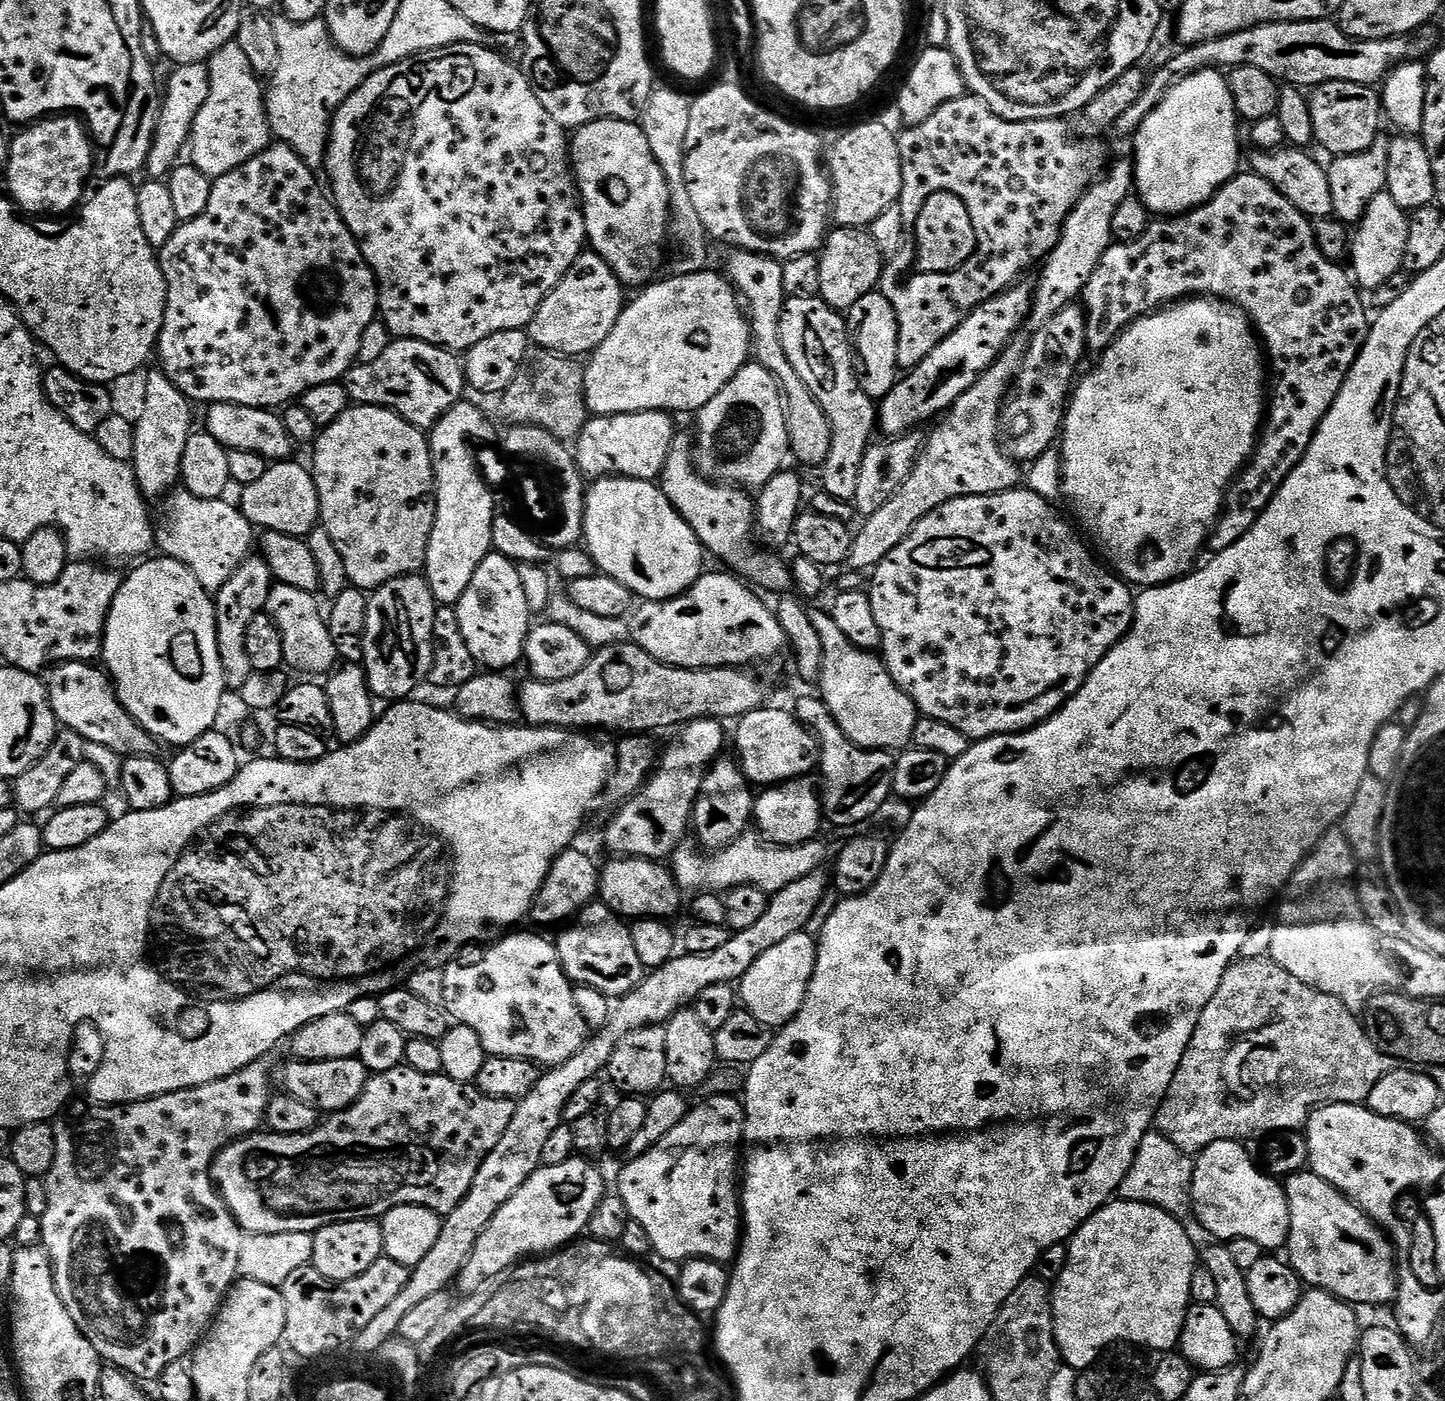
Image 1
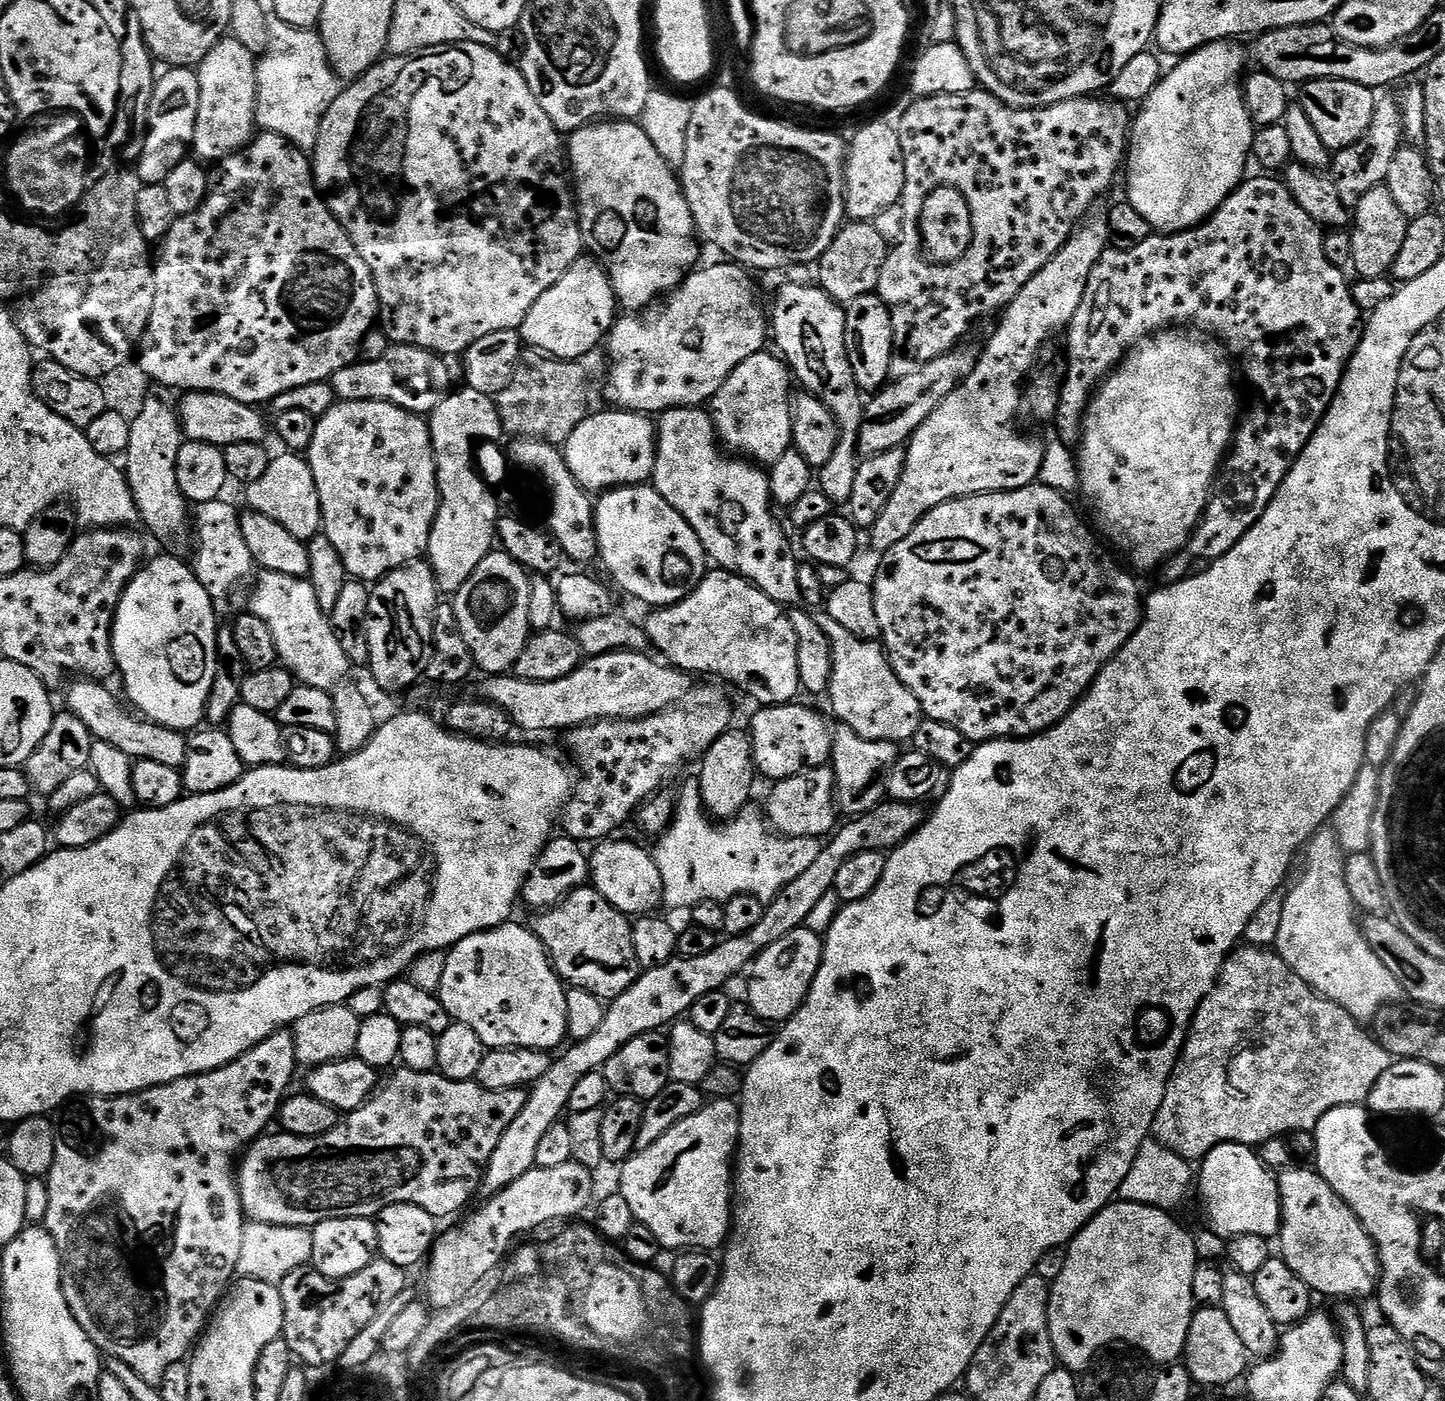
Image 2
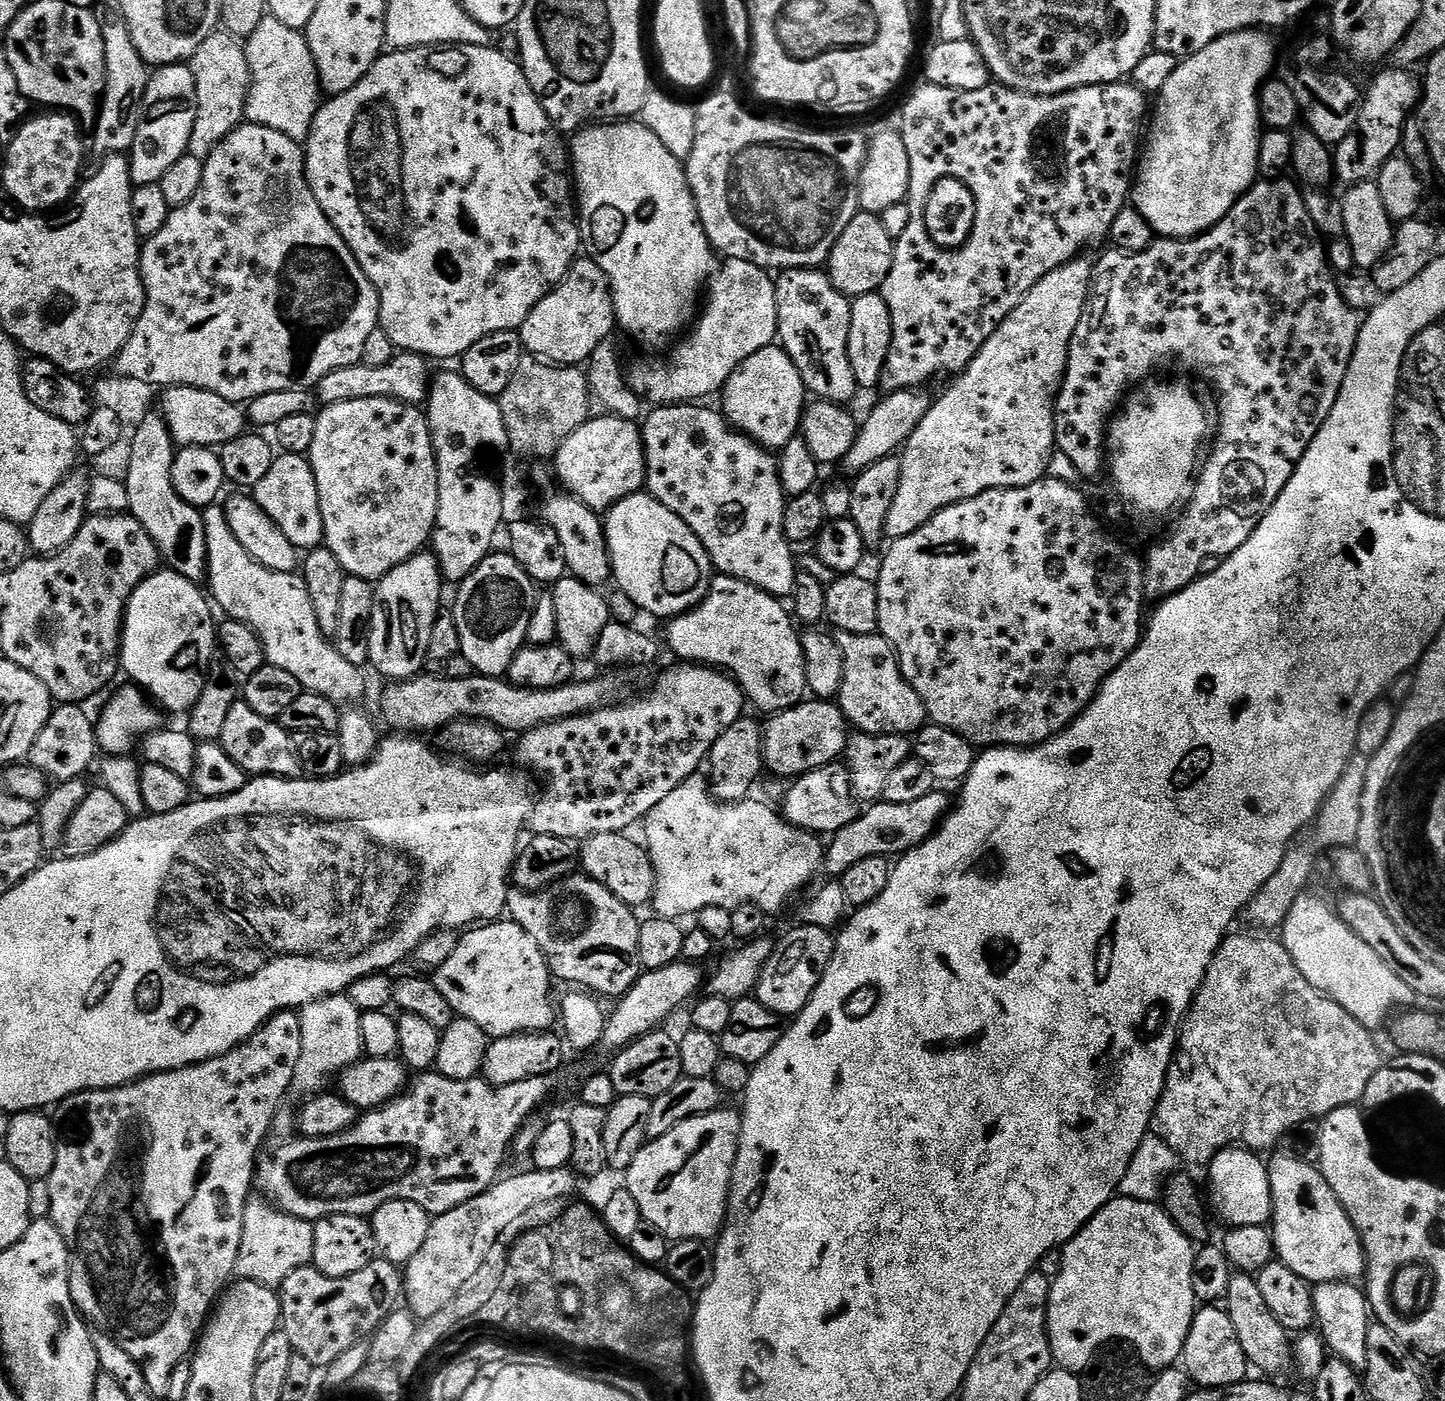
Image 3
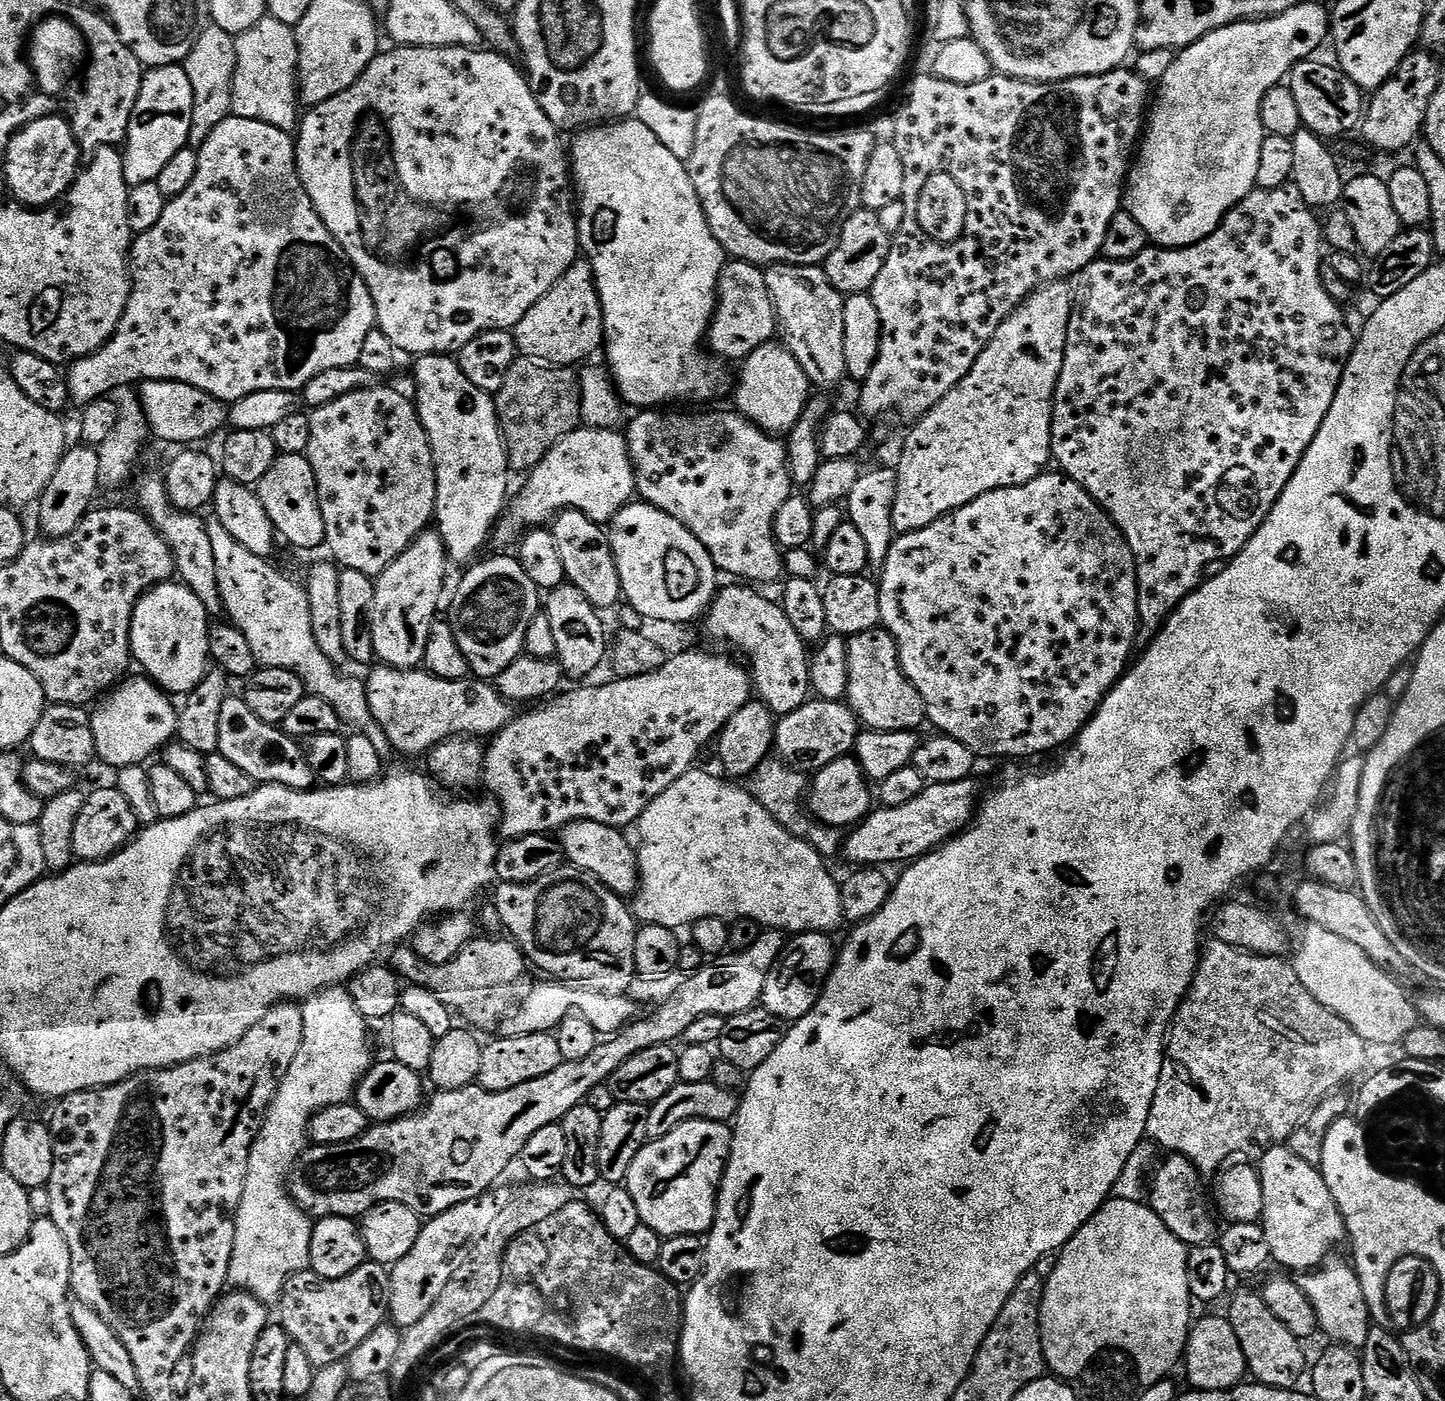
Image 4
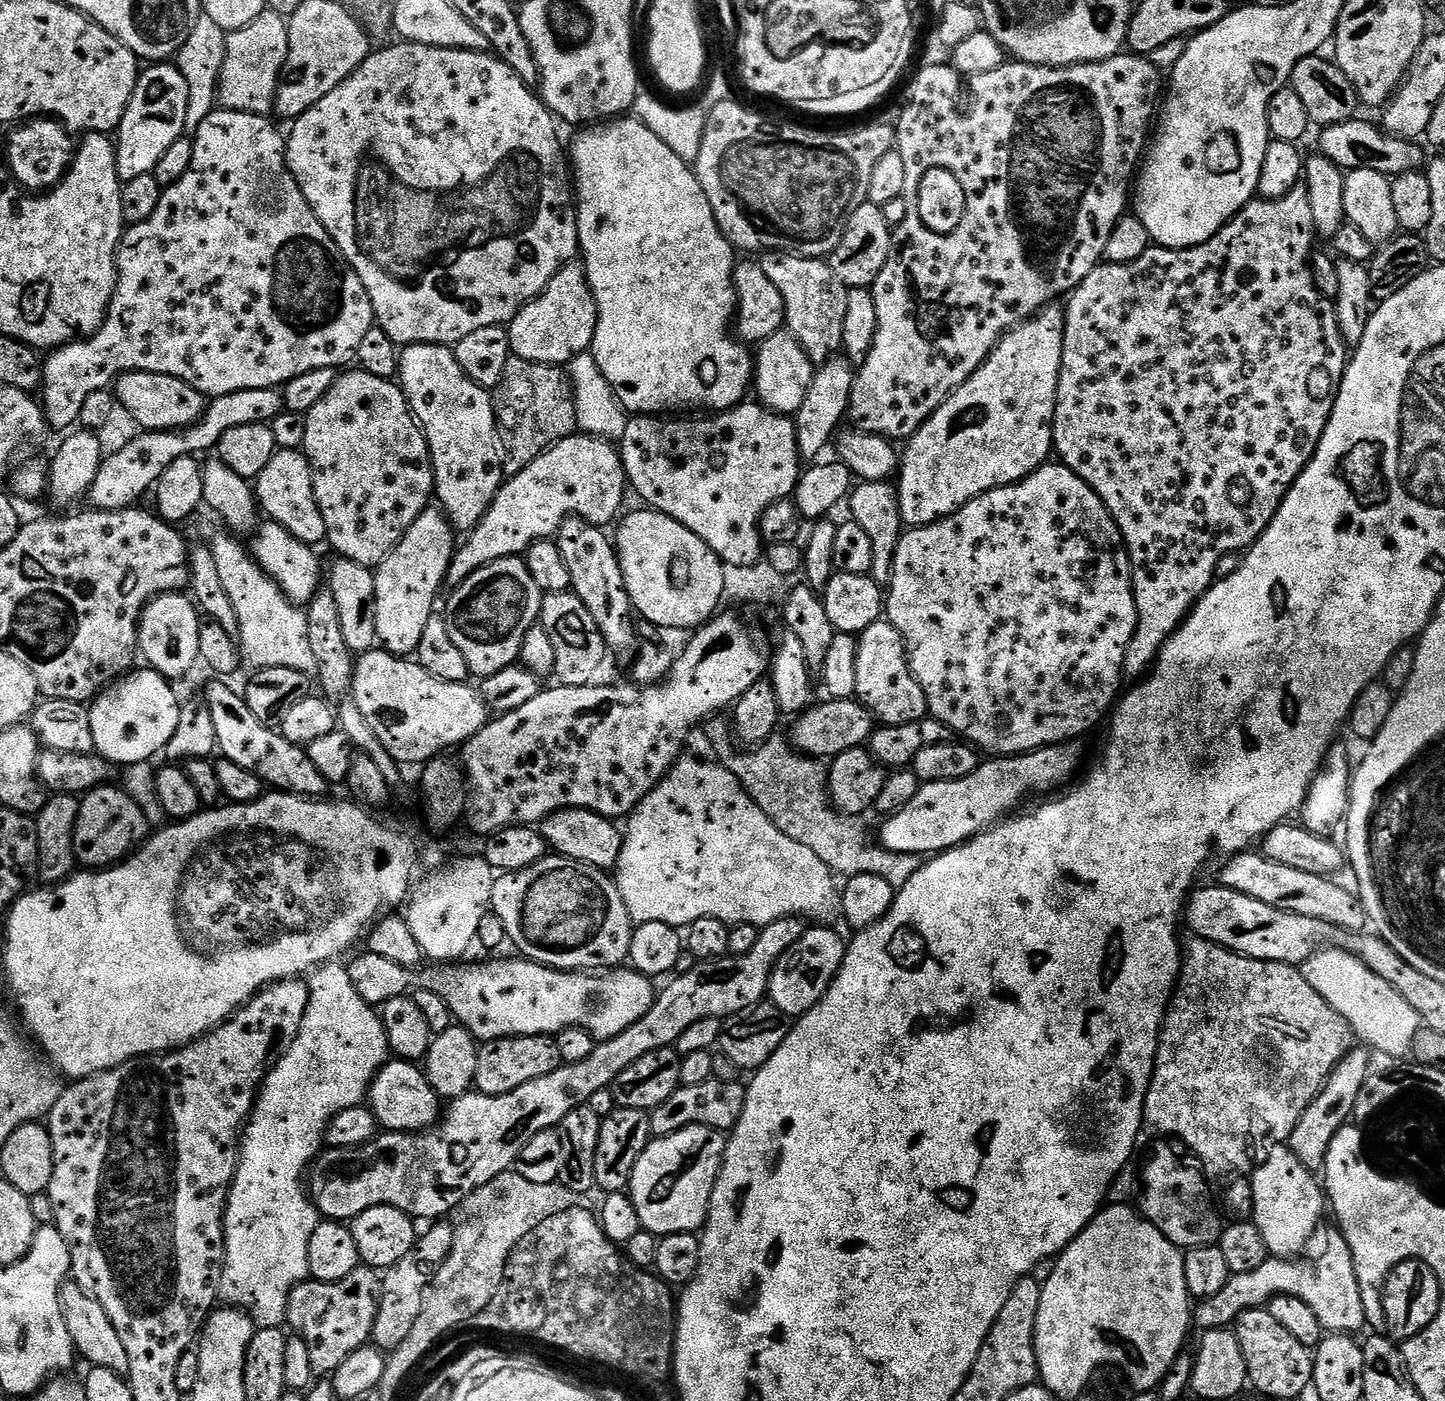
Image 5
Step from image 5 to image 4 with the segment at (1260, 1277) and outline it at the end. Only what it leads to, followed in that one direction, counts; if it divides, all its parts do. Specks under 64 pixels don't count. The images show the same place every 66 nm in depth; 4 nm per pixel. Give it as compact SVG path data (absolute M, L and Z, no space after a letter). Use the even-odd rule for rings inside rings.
M1333 1259L1323 1266L1299 1277L1302 1290L1306 1290L1306 1298L1310 1298L1310 1306L1314 1306L1314 1314L1318 1314L1319 1331L1329 1336L1329 1341L1353 1350L1363 1349L1370 1317L1366 1306L1366 1297L1362 1294L1362 1282L1358 1282L1358 1274L1351 1263Z

